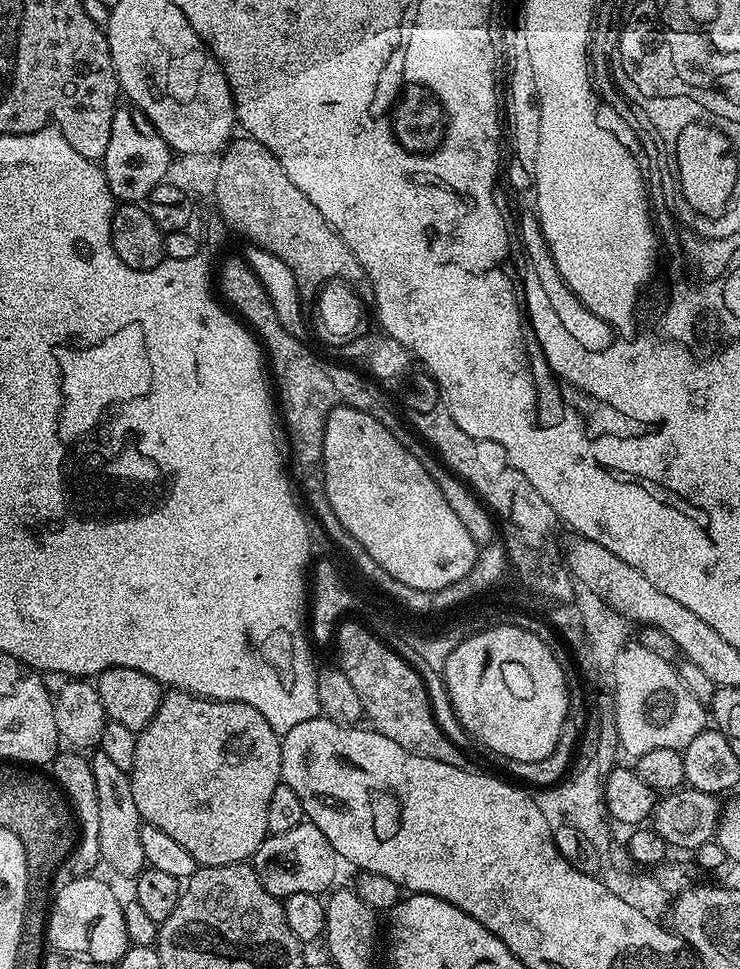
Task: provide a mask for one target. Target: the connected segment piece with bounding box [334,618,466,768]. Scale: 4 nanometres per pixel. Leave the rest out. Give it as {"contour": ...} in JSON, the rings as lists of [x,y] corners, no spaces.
{"contour":[[[345,619],[335,629],[335,663],[354,685],[364,707],[364,716],[372,723],[369,725],[390,738],[390,742],[398,742],[398,746],[410,754],[434,758],[434,762],[446,762],[446,766],[465,767],[463,750],[447,736],[449,733],[445,729],[438,726],[419,671],[396,649],[381,641],[368,624],[350,619]]]}

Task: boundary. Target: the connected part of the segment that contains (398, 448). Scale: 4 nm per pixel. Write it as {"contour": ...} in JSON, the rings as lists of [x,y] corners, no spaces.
{"contour":[[[341,406],[328,413],[328,421],[324,423],[322,479],[324,481],[324,493],[338,516],[338,522],[362,544],[362,550],[366,550],[366,554],[370,554],[370,558],[374,558],[374,562],[378,562],[378,566],[382,566],[382,570],[386,570],[386,574],[390,574],[390,578],[398,578],[398,582],[406,582],[406,586],[414,586],[414,590],[430,590],[433,592],[434,590],[442,590],[446,586],[466,578],[466,574],[470,574],[470,570],[476,561],[478,547],[474,538],[466,530],[465,524],[458,518],[458,515],[454,514],[453,509],[446,502],[446,498],[443,497],[442,490],[434,482],[434,478],[426,472],[422,462],[418,458],[414,458],[414,454],[410,454],[410,450],[402,442],[398,442],[398,439],[394,438],[394,435],[382,426],[382,422],[364,412],[362,408]]]}

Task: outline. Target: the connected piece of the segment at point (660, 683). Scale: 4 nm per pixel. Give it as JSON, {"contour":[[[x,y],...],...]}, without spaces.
{"contour":[[[637,642],[629,643],[618,654],[613,664],[610,682],[616,687],[614,701],[619,747],[624,752],[628,751],[629,757],[635,758],[642,754],[650,754],[650,750],[666,750],[667,748],[683,750],[687,744],[694,742],[694,738],[698,738],[700,732],[705,731],[709,723],[710,716],[705,705],[700,704],[698,698],[690,694],[690,690],[686,690],[679,671],[671,663],[662,661]]]}

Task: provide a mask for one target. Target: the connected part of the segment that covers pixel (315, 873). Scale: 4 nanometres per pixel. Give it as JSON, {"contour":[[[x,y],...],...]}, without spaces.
{"contour":[[[311,822],[294,826],[294,830],[286,830],[286,834],[269,835],[254,857],[254,867],[262,886],[277,898],[290,894],[327,893],[337,883],[336,864],[338,857],[330,842],[326,842],[326,834]]]}

